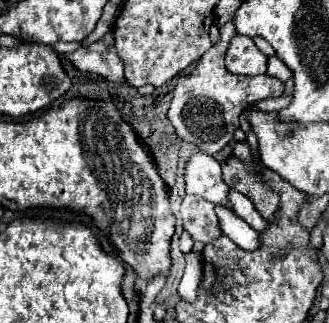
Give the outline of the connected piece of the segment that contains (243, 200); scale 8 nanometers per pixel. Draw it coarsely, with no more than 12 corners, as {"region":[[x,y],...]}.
{"region":[[228,190],[234,214],[244,218],[254,230],[264,226],[264,218],[244,194]]}

